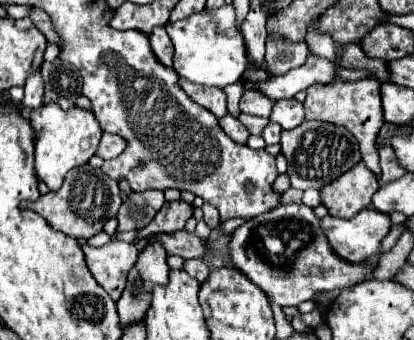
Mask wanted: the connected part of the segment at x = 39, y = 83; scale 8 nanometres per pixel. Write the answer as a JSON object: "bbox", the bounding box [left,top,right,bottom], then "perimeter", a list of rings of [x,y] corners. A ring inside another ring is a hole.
{"bbox":[23,71,43,109],"perimeter":[[[35,71],[27,77],[27,83],[25,83],[25,97],[23,97],[23,105],[29,107],[29,109],[37,109],[41,103],[43,103],[43,79],[41,79],[41,73]]]}

